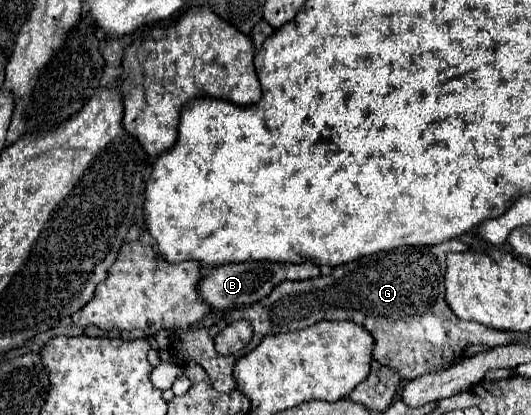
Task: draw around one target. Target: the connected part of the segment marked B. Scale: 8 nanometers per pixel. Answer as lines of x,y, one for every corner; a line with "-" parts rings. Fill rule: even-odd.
231,263
231,265
221,265
213,267
209,273
203,275
203,279
197,285
197,291
201,299
211,305
213,309
225,311
225,309
235,309
243,305
253,305
259,299
267,297
275,285
281,281
303,281
303,279
313,279
319,275
319,267
313,263
301,263
301,265
281,265
281,263

